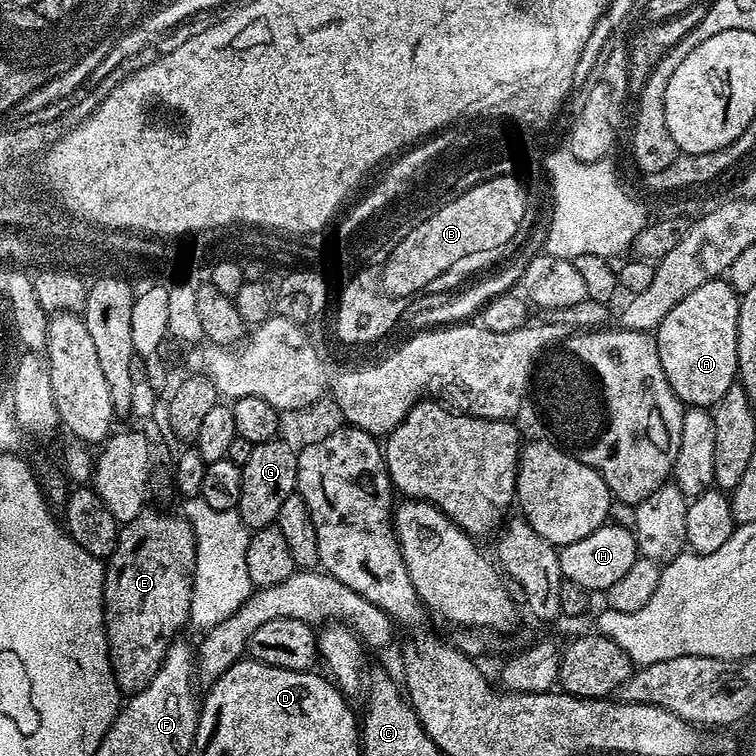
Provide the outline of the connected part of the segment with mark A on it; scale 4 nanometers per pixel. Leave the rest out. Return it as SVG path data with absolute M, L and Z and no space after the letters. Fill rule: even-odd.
M717 278L707 280L698 290L686 294L678 306L662 318L662 322L656 327L654 339L658 346L658 358L662 358L662 370L666 374L666 382L674 390L674 394L681 404L693 408L711 409L712 405L730 390L732 384L737 383L738 373L738 314L740 313L740 296L728 284L727 279Z

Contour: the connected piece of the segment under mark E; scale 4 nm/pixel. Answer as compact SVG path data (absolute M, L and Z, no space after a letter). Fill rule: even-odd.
M131 522L121 527L114 554L108 557L104 569L104 633L108 636L108 657L112 663L112 673L116 679L116 687L125 693L141 692L158 674L162 662L166 658L166 650L172 645L173 640L181 635L180 632L189 623L192 575L196 565L196 540L140 540L140 524Z

